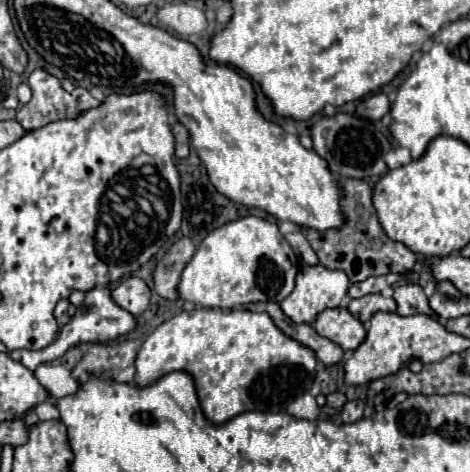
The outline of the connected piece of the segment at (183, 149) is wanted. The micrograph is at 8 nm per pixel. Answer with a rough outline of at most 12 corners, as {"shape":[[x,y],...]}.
{"shape":[[179,122],[171,130],[175,136],[175,156],[189,154],[189,132]]}

